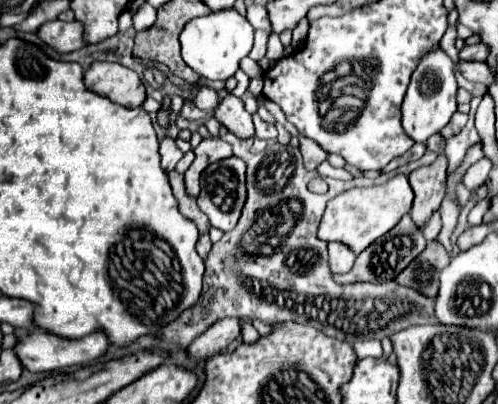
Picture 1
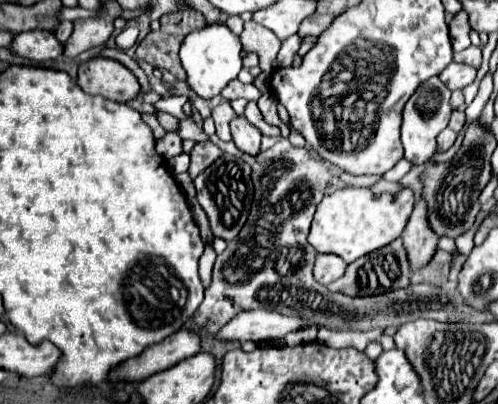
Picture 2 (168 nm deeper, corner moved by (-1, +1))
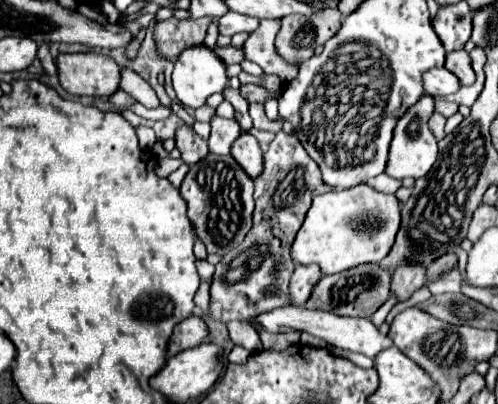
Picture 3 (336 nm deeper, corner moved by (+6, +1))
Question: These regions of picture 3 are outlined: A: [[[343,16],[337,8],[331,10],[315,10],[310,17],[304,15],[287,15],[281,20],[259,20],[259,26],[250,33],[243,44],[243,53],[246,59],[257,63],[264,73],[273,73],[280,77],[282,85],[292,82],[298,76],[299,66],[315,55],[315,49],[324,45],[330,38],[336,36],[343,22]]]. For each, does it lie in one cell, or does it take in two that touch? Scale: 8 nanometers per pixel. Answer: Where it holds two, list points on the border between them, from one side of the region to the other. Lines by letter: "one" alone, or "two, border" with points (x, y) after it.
A: two, border (281, 20), (273, 42), (275, 52), (285, 62), (298, 68)

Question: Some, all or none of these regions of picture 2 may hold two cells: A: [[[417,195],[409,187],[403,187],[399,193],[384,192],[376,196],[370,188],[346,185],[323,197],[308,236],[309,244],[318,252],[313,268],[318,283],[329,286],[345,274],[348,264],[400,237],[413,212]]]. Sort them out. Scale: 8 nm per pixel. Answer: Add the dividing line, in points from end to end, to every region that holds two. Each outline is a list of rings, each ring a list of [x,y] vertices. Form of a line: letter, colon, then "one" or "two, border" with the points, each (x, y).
A: two, border (318, 254), (334, 252), (348, 263)

